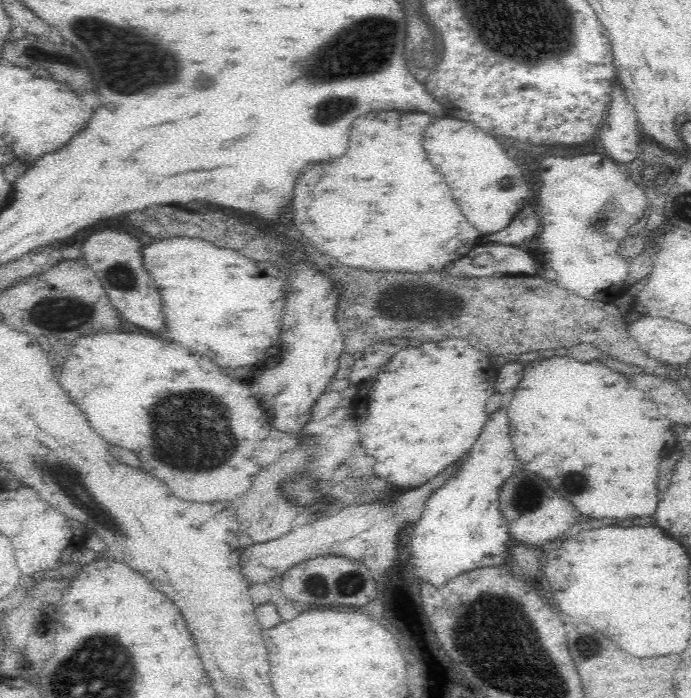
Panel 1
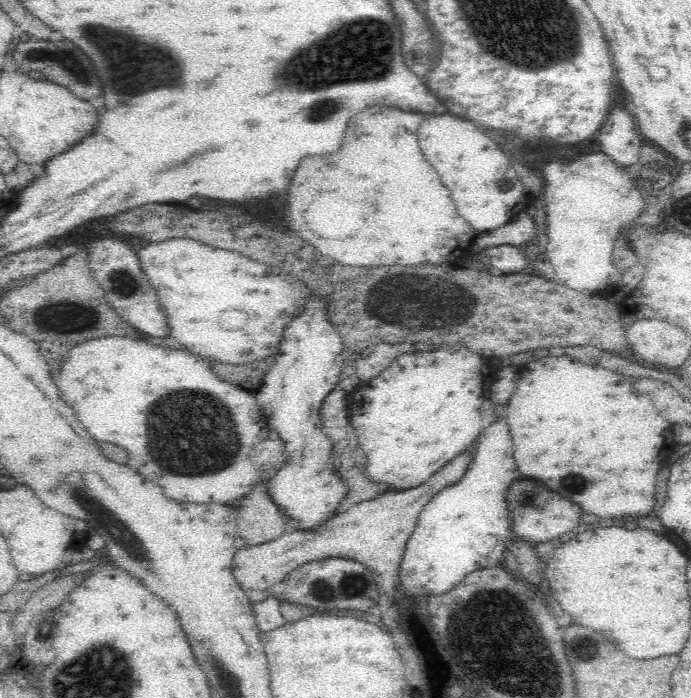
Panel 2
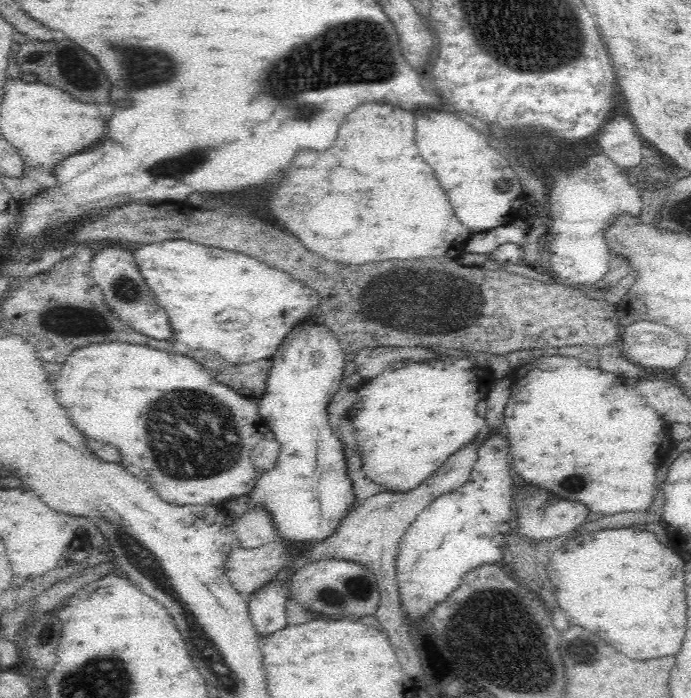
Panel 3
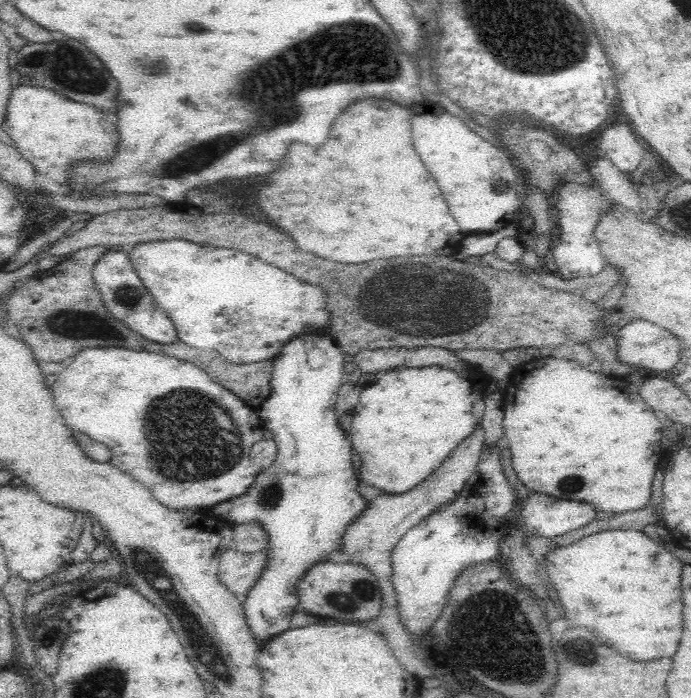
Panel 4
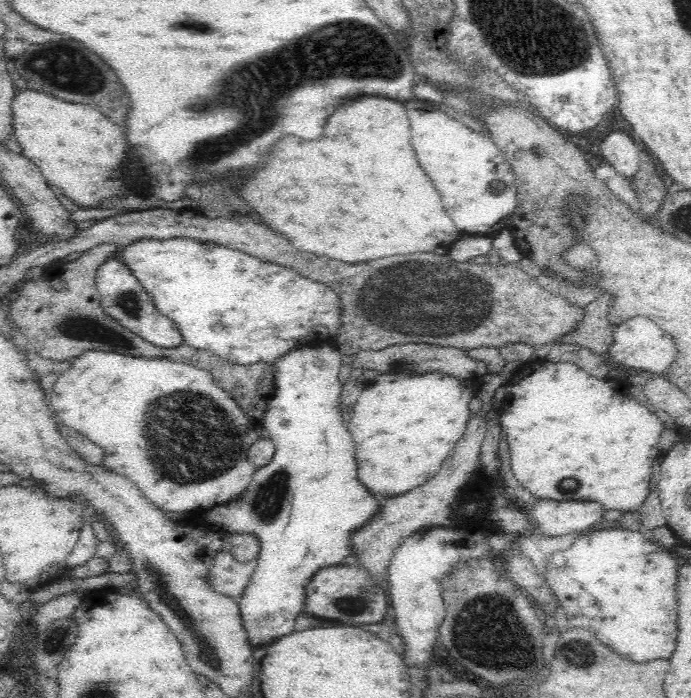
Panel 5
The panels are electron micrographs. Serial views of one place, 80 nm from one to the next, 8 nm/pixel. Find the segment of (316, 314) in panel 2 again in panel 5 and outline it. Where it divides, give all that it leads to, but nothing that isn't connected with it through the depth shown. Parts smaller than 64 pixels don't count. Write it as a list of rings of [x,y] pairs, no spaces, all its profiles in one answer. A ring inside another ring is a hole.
[[[330,341],[310,346],[296,344],[287,352],[272,363],[274,394],[260,422],[275,444],[273,459],[266,466],[256,468],[250,484],[240,496],[226,504],[208,508],[202,514],[207,524],[227,534],[249,532],[259,540],[256,568],[238,599],[242,624],[249,643],[257,651],[294,631],[294,620],[303,611],[304,586],[312,574],[318,568],[340,564],[352,554],[350,534],[376,514],[379,504],[356,478],[356,452],[352,436],[346,428],[342,428],[344,422],[338,396],[344,383],[340,380],[343,356]]]

